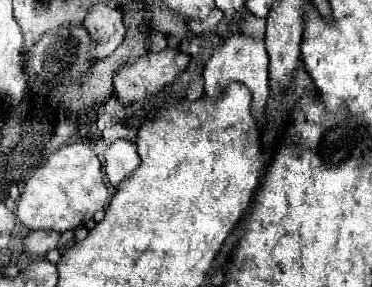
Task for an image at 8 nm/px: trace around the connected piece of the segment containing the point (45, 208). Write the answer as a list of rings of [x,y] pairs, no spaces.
[[[75,142],[53,152],[49,160],[27,180],[17,202],[17,220],[27,230],[55,230],[63,234],[89,222],[97,210],[105,208],[107,200],[109,190],[103,180],[99,158],[87,144]]]

